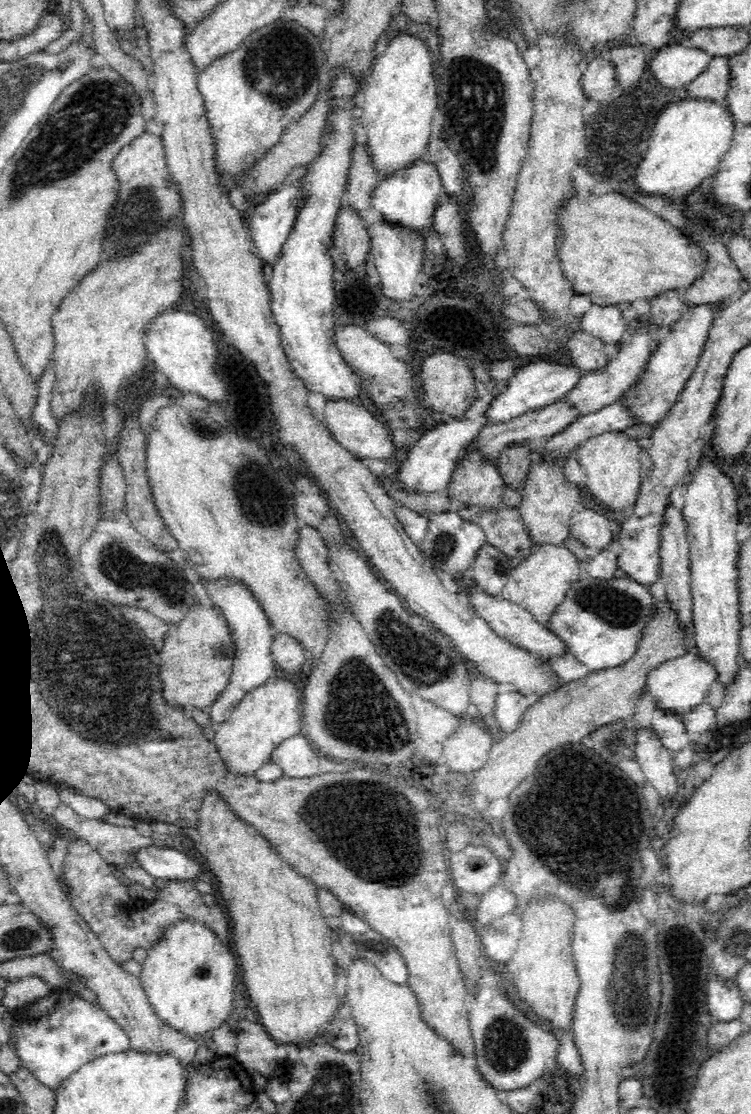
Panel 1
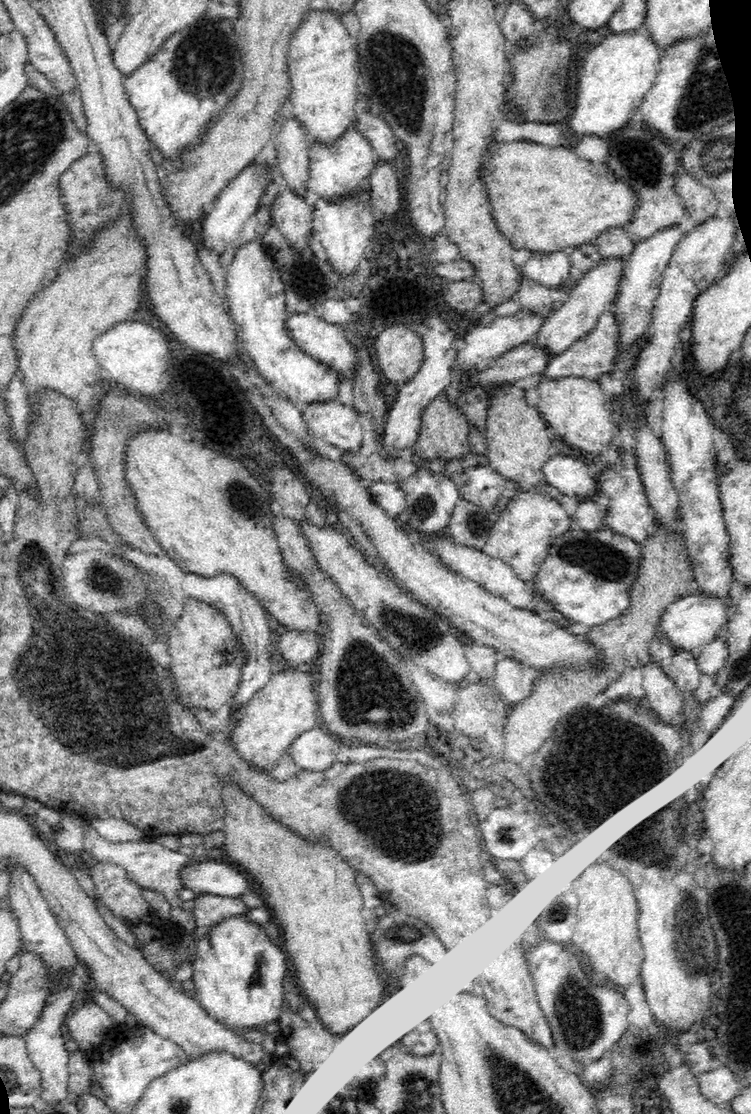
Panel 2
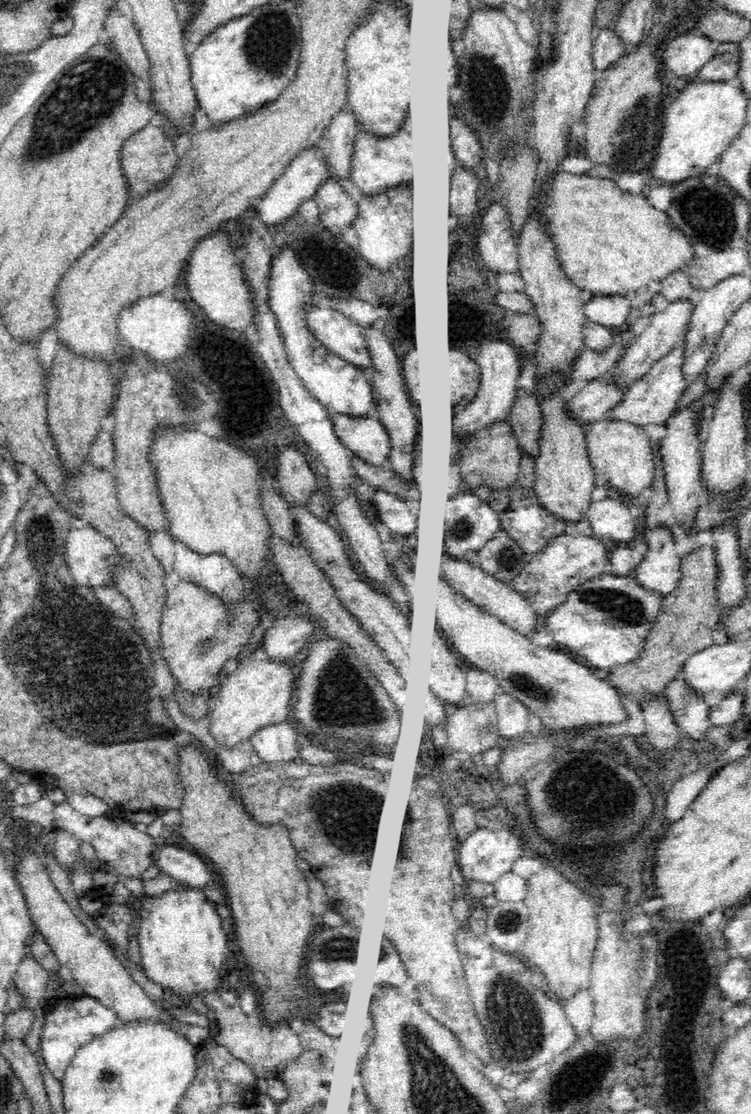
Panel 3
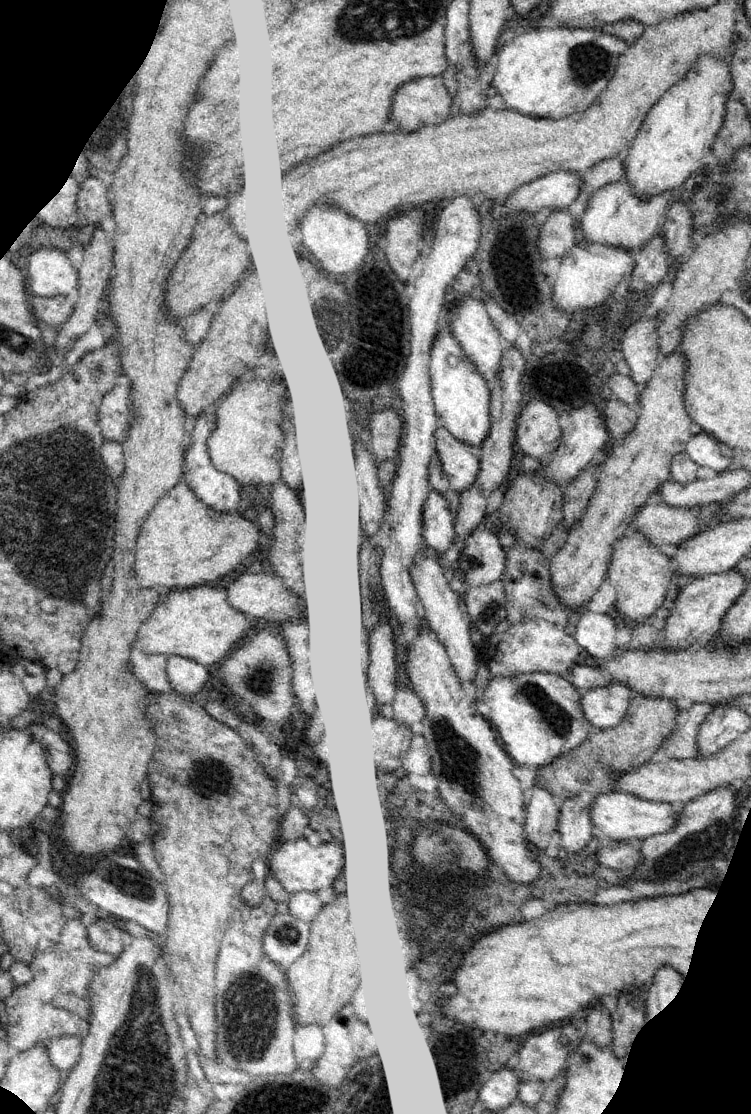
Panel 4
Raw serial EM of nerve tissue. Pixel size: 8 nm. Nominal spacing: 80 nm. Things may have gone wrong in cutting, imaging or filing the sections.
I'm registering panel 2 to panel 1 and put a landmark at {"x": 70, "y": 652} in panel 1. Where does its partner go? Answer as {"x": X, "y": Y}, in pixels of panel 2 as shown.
{"x": 67, "y": 674}

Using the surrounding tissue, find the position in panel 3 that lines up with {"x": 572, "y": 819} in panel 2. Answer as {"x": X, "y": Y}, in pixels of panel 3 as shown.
{"x": 546, "y": 853}

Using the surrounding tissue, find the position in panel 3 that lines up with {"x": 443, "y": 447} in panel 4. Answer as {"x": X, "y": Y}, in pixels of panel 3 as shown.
{"x": 353, "y": 438}

